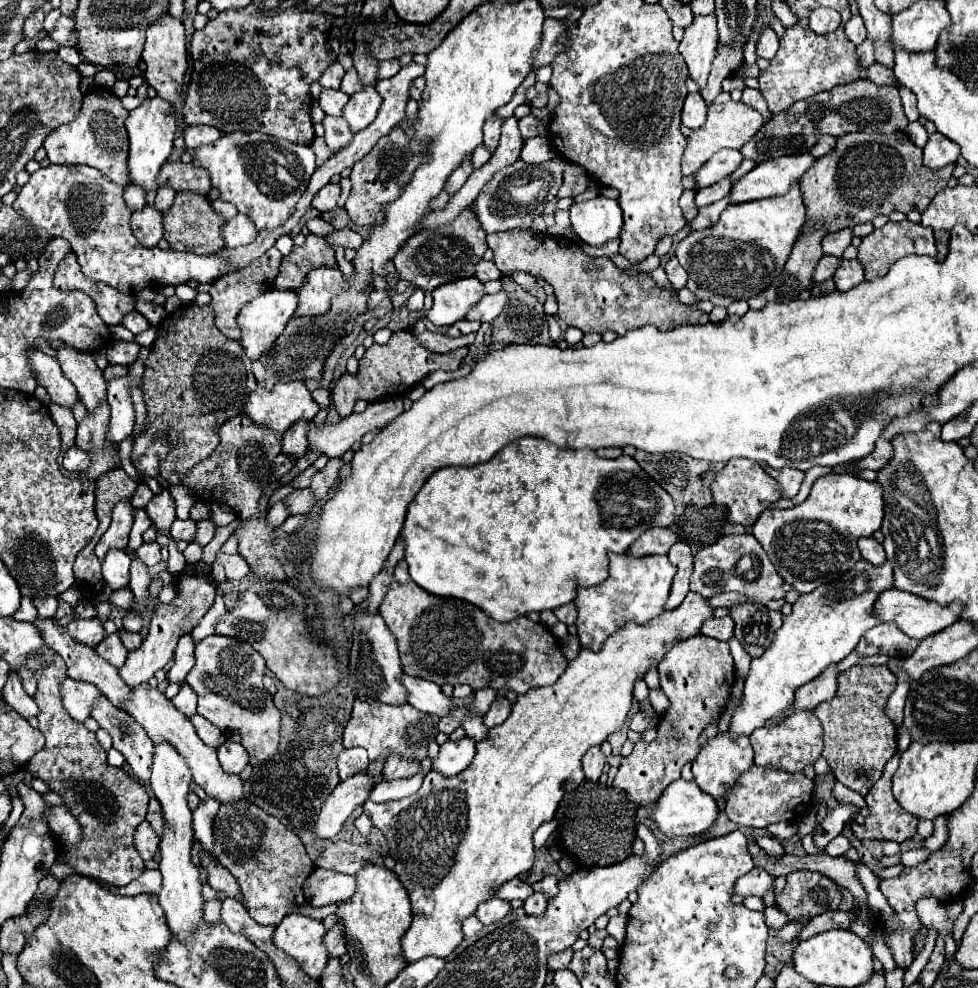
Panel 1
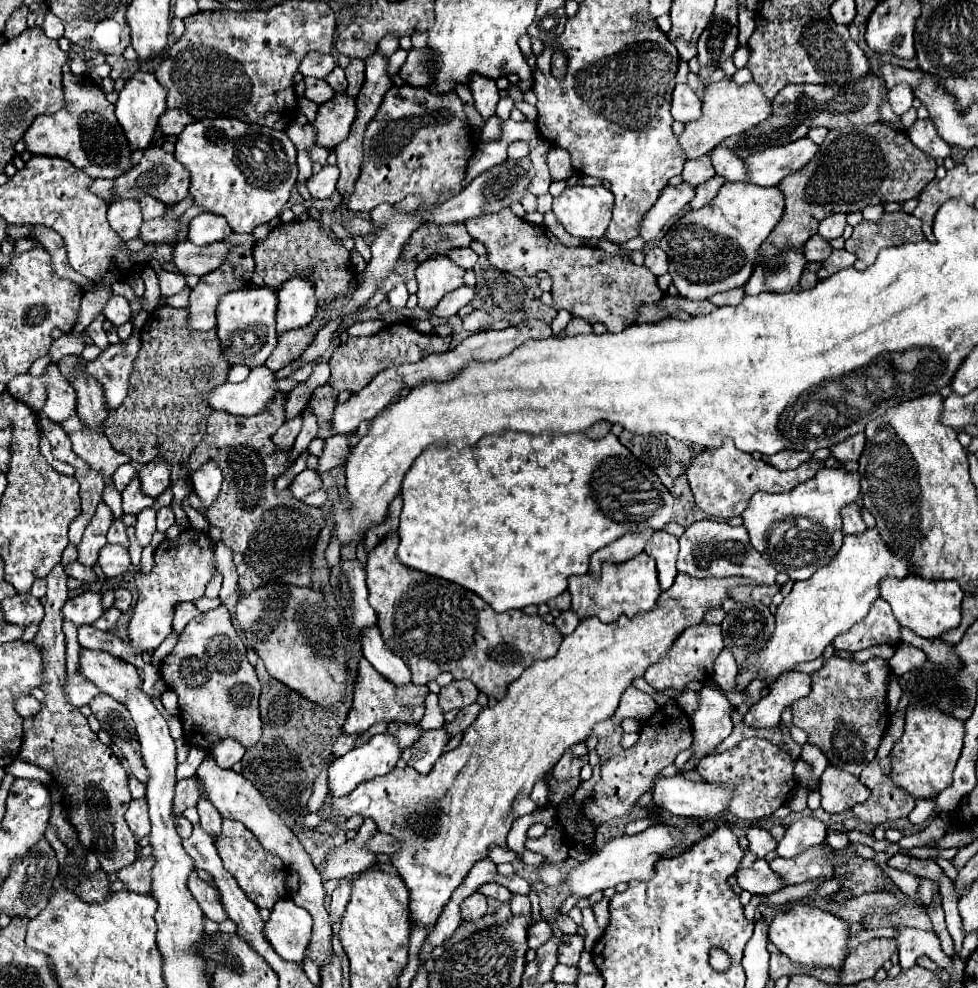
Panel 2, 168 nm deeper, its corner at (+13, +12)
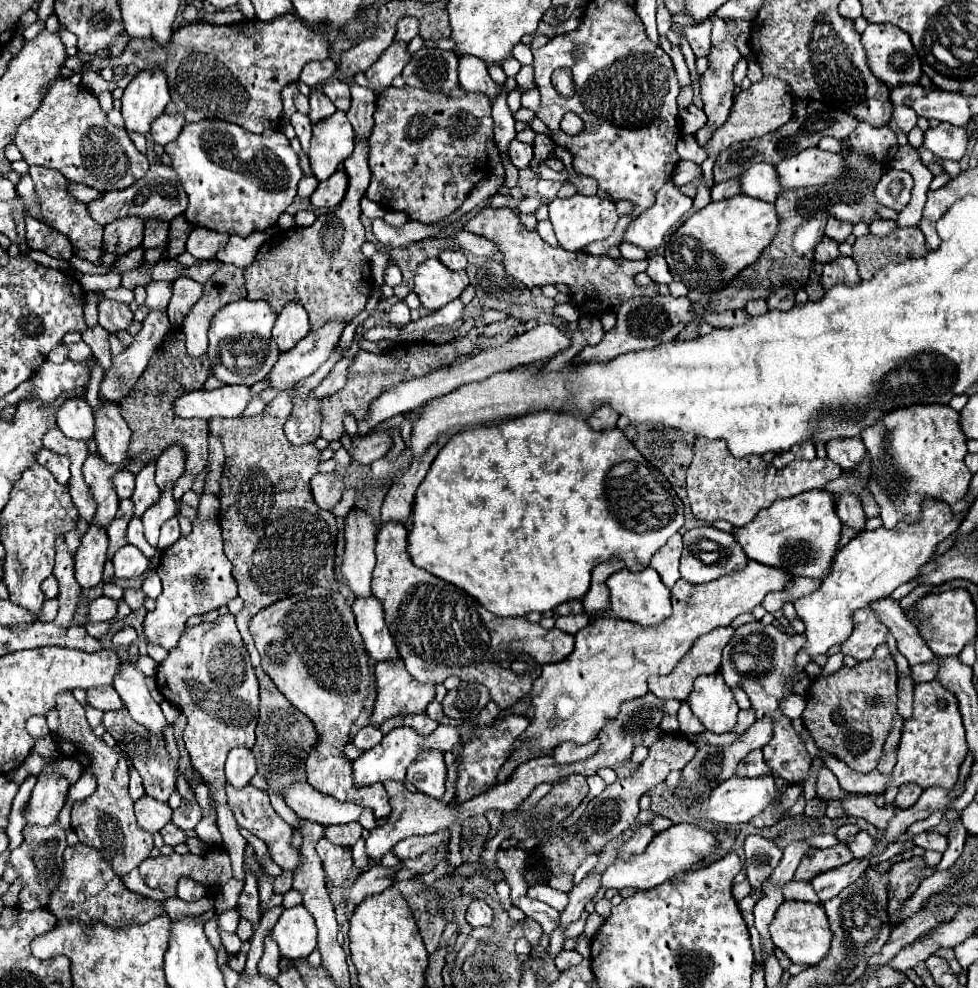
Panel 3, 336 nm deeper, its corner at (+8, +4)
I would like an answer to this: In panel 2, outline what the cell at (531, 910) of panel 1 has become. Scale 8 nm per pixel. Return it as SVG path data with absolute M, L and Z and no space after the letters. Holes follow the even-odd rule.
M513 893L509 905L511 905L511 911L513 913L523 913L523 915L525 913L531 913L531 903L529 903L529 897L525 897L525 895Z

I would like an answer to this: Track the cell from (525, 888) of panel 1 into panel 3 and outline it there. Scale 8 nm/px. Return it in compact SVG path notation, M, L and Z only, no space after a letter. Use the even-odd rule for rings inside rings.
M520 897L518 899L518 909L524 911L524 915L532 921L536 921L544 935L550 937L552 931L558 927L560 923L560 913L556 909L552 909L550 905L542 903L542 901L536 901L536 899L528 899L528 897Z

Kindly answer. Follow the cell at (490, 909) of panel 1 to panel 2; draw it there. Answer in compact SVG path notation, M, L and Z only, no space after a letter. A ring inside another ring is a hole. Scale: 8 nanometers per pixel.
M473 893L461 903L461 915L465 921L475 921L487 911L487 897L483 893Z

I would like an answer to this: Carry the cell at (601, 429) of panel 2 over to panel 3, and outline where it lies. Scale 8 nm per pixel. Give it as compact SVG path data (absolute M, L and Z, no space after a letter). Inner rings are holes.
M602 403L602 405L588 417L588 423L590 423L594 429L614 427L616 421L618 421L618 413L616 413L608 403Z

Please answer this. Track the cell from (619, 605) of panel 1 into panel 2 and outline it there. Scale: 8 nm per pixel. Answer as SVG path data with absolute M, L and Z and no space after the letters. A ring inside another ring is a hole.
M639 553L625 563L605 561L599 579L595 579L589 573L569 577L569 593L571 593L571 611L577 613L579 619L597 617L603 623L611 623L617 621L619 615L633 617L639 611L649 611L655 607L655 601L661 593L655 559L649 557L647 553Z

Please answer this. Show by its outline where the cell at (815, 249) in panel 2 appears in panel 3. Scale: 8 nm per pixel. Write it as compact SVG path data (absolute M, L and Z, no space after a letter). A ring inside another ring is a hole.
M822 237L822 241L814 249L814 261L818 261L818 263L830 263L830 261L834 261L838 257L840 257L838 243L834 239L830 239L830 237Z

